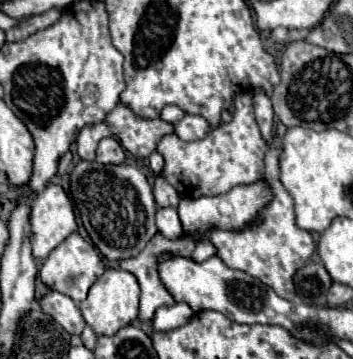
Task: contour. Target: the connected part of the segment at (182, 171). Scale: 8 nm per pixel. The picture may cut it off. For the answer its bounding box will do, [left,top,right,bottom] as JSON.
[156,91,268,197]

